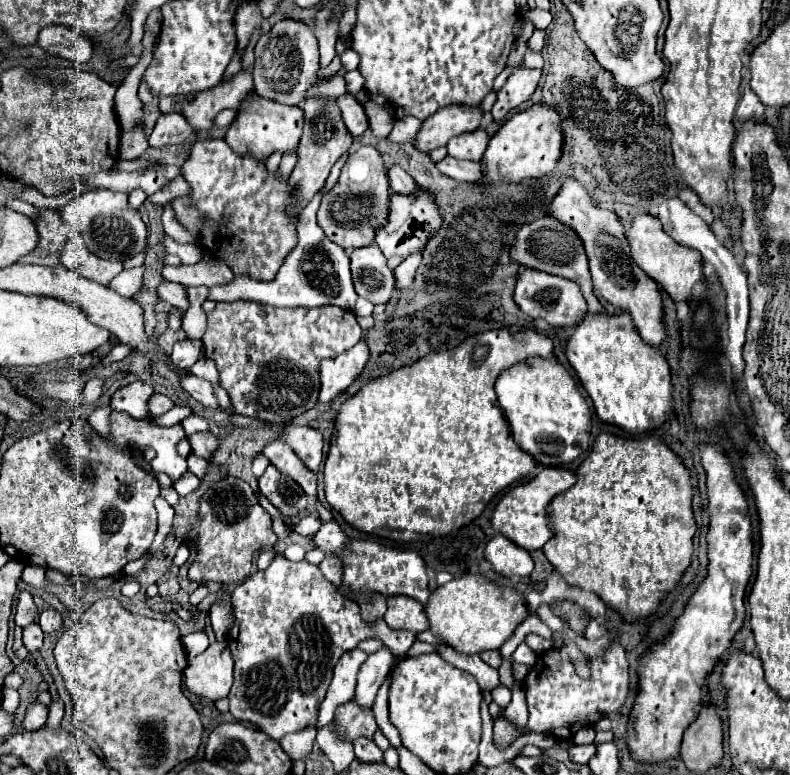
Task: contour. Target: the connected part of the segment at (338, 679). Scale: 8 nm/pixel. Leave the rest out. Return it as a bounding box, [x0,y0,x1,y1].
[316,648,368,730]

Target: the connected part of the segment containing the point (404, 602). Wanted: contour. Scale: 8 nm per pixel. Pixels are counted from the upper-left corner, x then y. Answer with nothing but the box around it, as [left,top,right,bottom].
[384,596,428,632]

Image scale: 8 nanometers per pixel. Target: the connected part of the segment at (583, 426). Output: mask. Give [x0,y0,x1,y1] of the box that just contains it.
[496,358,590,466]

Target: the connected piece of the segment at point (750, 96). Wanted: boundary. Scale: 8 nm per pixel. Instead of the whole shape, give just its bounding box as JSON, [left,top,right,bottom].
[734,84,764,124]

